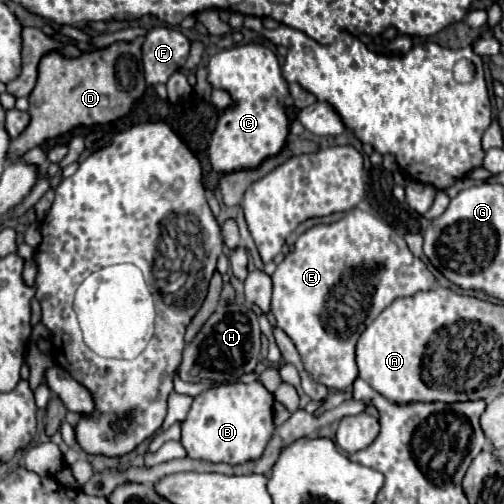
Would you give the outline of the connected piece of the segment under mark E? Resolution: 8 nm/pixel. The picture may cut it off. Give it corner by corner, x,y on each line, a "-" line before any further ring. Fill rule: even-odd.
359,208
347,212
339,222
313,226
301,234
293,252
285,256
271,278
271,308
277,318
277,326
295,344
307,374
315,382
337,392
351,388
359,376
355,364
355,344
361,332
367,328
367,322
373,322
395,298
413,296
419,290
429,290
437,282
425,262
411,254
405,240
389,224

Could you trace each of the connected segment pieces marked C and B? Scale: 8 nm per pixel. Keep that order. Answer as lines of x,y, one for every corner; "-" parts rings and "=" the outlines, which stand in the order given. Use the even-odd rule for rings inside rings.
239,44
221,50
207,64
207,80
213,88
227,90
231,96
231,106
217,120
209,144
213,170
221,174
249,170
257,168
269,156
275,156
289,134
289,120
283,106
289,86
281,76
281,66
273,50
261,44
=
237,382
203,390
195,398
185,422
181,424
181,444
185,446
189,458
195,460
229,464
255,460
265,450
265,444
269,442
275,428
271,404
273,396
265,390
261,382

